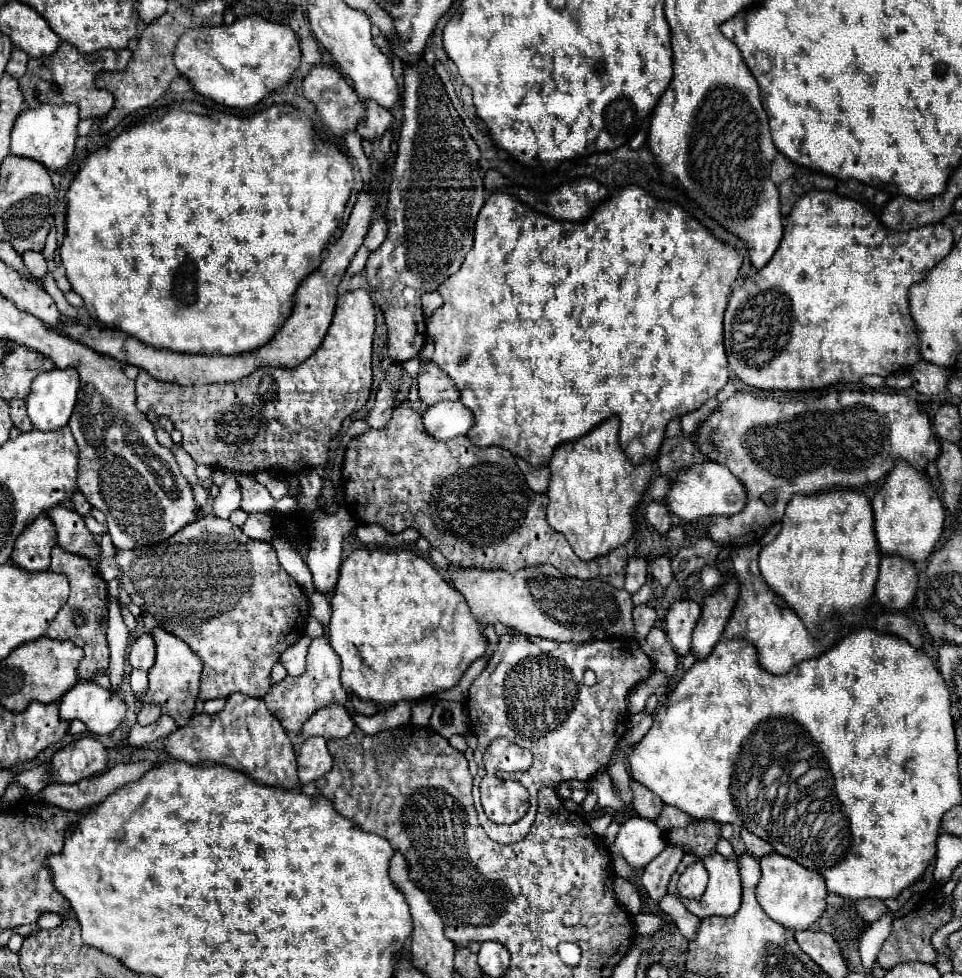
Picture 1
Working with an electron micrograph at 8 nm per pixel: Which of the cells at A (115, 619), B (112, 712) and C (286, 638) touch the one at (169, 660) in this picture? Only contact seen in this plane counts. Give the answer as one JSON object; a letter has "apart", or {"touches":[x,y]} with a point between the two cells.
{"A":"apart","B":"apart","C":{"touches":[190,648]}}

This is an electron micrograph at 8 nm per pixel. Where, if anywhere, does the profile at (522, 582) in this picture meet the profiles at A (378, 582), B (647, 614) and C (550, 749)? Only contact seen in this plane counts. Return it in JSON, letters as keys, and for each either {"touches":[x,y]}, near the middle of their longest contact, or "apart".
{"A":{"touches":[466,601]},"B":{"touches":[633,621]},"C":{"touches":[596,639]}}

